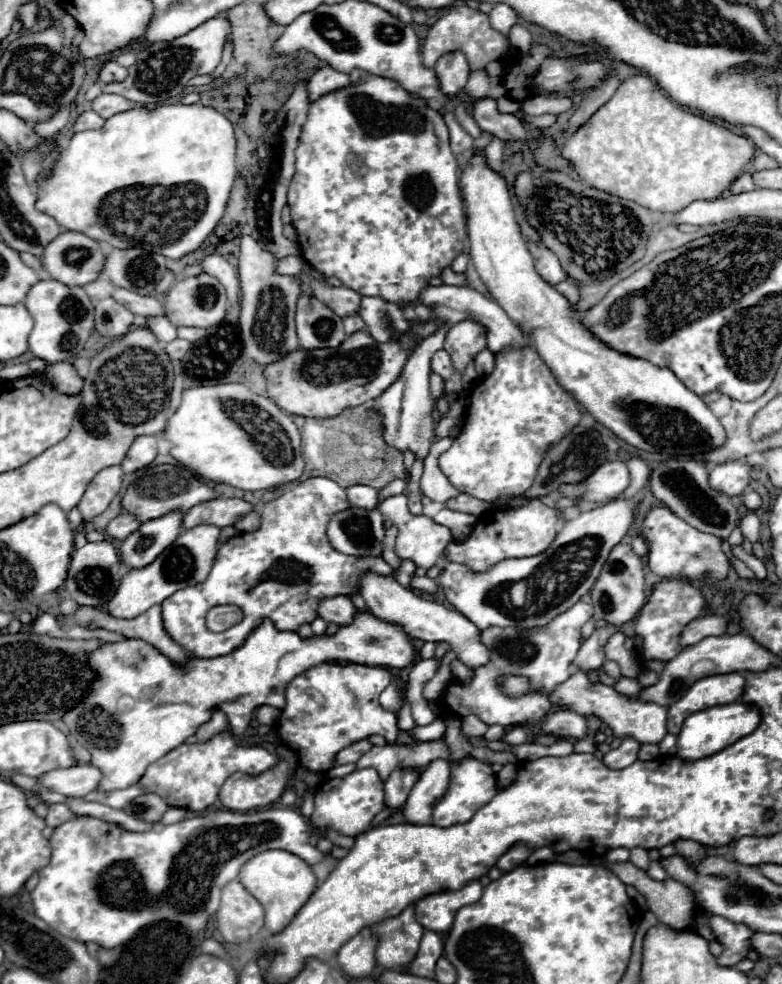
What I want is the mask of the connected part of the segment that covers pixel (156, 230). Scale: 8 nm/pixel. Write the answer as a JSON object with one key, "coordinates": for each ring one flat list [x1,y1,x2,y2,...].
{"coordinates":[[170,103,170,105,160,105,156,109,146,109,146,107,136,107,124,113,118,113,114,117,110,117,100,129,88,129,88,131,80,131,74,133,70,143,66,147,62,147,60,157,52,169,52,173,48,177,38,177,36,185,38,185,38,201,36,207,48,215,52,215,64,229,68,231,78,231,84,233,92,239,102,239,106,243,110,243,112,247,118,249,126,249,126,247,142,247,150,253,160,253,168,259,180,259,192,251,196,251,204,239,214,231,216,223,220,221,220,217,224,215,226,209,226,201,230,197,230,189,232,183,236,179,236,139,234,139,234,129,232,123,218,113,214,107,206,107,206,105,182,105,182,103]]}

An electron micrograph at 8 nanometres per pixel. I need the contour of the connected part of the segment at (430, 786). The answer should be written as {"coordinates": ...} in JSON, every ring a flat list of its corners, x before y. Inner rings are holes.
{"coordinates":[[436,759,432,761,412,787,404,817,408,823,428,823,432,817,432,809,440,797,444,797,450,781,450,761,448,759]]}

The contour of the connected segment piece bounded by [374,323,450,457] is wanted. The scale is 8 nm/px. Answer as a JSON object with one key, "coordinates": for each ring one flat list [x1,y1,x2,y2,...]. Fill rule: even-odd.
{"coordinates":[[440,323,434,333,424,337,418,347,408,357,400,377,374,401,374,409,382,413,384,419,384,439,396,449,412,449,416,457,426,457,432,437,434,437,434,421,432,421,432,399,428,391,428,375,430,375,430,359,442,349,444,337,448,333,448,323]]}

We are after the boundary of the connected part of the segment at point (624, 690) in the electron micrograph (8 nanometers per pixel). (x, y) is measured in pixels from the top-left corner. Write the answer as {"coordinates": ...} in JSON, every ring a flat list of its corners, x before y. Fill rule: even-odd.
{"coordinates":[[618,679,618,681,614,683,614,689,616,689,618,693,622,693,622,695,632,697,632,695,638,695,642,687,640,687,640,683,638,683,636,679]]}

